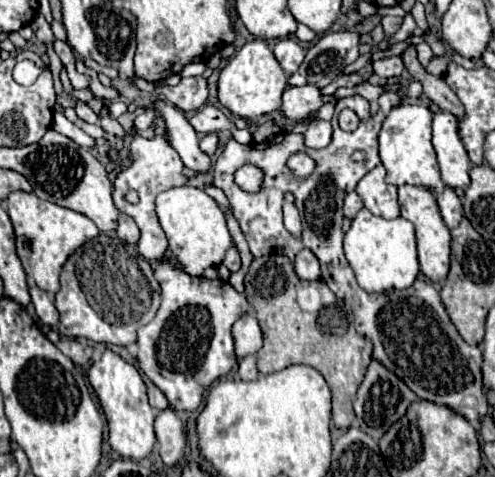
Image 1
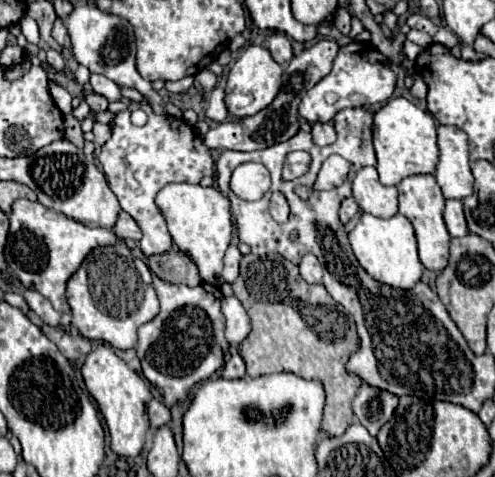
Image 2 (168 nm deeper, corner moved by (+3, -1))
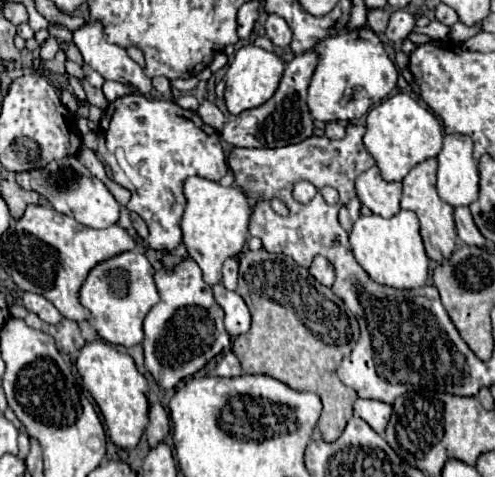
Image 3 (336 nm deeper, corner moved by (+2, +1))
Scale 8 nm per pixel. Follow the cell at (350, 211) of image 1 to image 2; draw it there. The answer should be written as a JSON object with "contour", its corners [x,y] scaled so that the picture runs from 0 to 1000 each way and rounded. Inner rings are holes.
{"contour":[[[699,415],[691,423],[691,432],[687,432],[687,461],[699,470],[707,457],[715,457],[723,449],[723,440],[727,440],[727,432],[719,428],[719,419],[715,415]]]}

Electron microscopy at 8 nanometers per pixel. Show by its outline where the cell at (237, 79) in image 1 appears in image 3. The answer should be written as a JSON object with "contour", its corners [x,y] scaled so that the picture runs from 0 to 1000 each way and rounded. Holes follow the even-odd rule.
{"contour":[[[511,92],[487,96],[475,109],[475,117],[467,122],[459,155],[455,155],[455,176],[459,176],[455,180],[455,218],[459,218],[459,231],[471,243],[479,243],[491,231],[507,231],[507,226],[527,222],[531,214],[539,214],[556,197],[564,168],[572,159],[572,147],[576,147],[576,134],[568,130],[568,122],[556,109],[539,109],[539,105],[519,101]]]}

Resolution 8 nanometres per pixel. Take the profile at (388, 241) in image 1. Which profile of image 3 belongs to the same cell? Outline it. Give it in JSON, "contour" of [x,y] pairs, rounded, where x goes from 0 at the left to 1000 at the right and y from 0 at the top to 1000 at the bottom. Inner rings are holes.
{"contour":[[[810,440],[794,457],[770,457],[762,449],[729,453],[705,491],[705,507],[713,516],[713,532],[725,558],[745,574],[749,587],[810,608],[859,600],[867,570],[867,541],[855,520],[855,503],[846,491],[846,461],[838,444]]]}

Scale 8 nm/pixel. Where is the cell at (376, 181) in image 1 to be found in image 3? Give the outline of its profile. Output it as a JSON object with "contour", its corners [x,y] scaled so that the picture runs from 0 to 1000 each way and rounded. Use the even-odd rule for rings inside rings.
{"contour":[[[754,348],[721,373],[721,411],[725,419],[762,453],[790,457],[798,453],[810,419],[810,382],[778,382],[766,365],[766,352]]]}

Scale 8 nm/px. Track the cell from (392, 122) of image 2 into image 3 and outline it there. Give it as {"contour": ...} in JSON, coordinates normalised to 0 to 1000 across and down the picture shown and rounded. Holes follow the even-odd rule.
{"contour":[[[814,193],[749,226],[741,239],[737,268],[741,277],[733,298],[741,306],[741,319],[758,331],[770,369],[782,382],[814,377],[838,344],[863,331],[879,331],[895,306],[895,273],[883,247],[863,226],[846,222],[842,210],[834,210],[826,197]]]}

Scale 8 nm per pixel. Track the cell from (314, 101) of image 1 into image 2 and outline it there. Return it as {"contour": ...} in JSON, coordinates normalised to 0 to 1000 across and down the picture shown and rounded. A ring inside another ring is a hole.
{"contour":[[[711,88],[687,101],[679,138],[671,143],[671,151],[655,159],[630,189],[618,193],[618,201],[610,205],[610,218],[602,222],[602,239],[618,247],[626,260],[667,256],[675,239],[691,226],[719,226],[719,222],[780,214],[792,201],[796,180],[800,180],[800,159],[788,147],[788,130],[752,92]]]}

